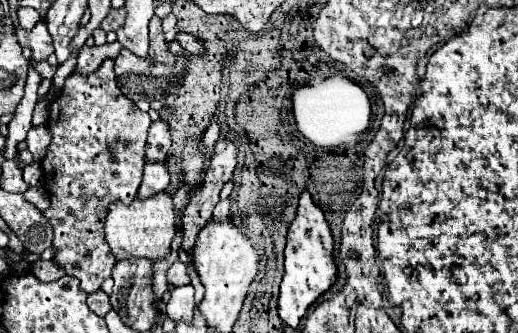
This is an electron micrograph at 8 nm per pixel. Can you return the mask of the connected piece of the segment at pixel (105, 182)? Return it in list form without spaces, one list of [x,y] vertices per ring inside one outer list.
[[[109,59],[95,73],[89,73],[89,75],[73,73],[65,81],[63,93],[51,103],[47,127],[53,139],[45,159],[41,161],[43,173],[47,177],[49,199],[51,199],[51,207],[45,211],[45,217],[55,231],[53,247],[57,247],[57,253],[53,261],[59,267],[63,267],[67,275],[77,277],[85,293],[97,291],[101,283],[107,277],[111,277],[111,269],[117,263],[117,259],[113,257],[105,241],[107,207],[115,201],[131,203],[137,197],[137,189],[141,185],[141,175],[145,165],[145,143],[147,143],[149,125],[151,125],[149,113],[143,113],[141,109],[137,109],[137,105],[131,99],[127,99],[117,87],[113,61]]]

